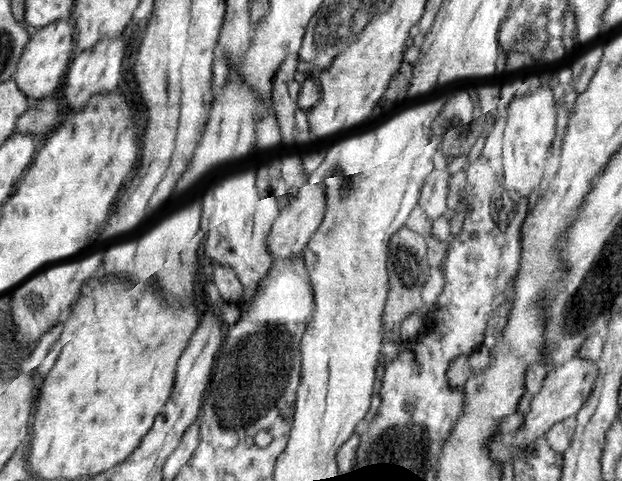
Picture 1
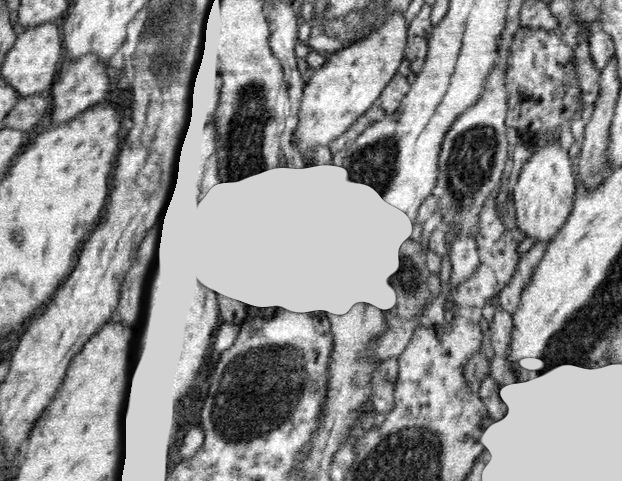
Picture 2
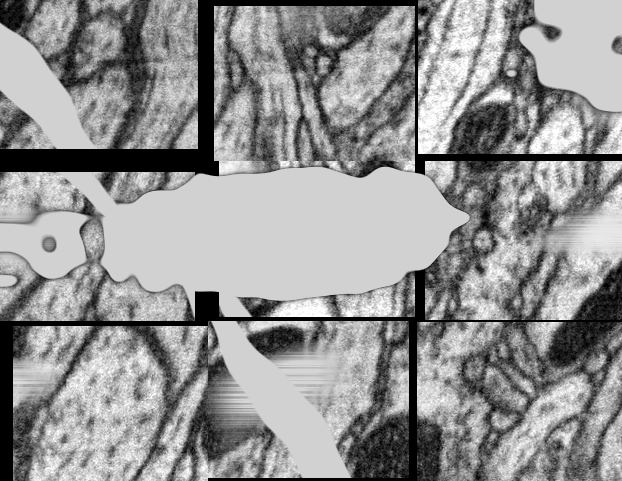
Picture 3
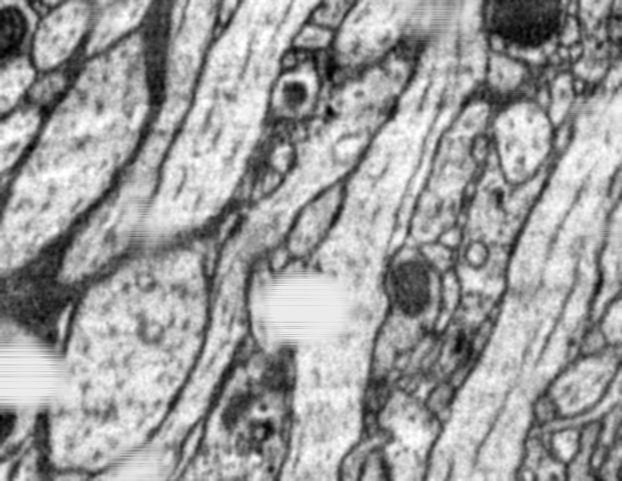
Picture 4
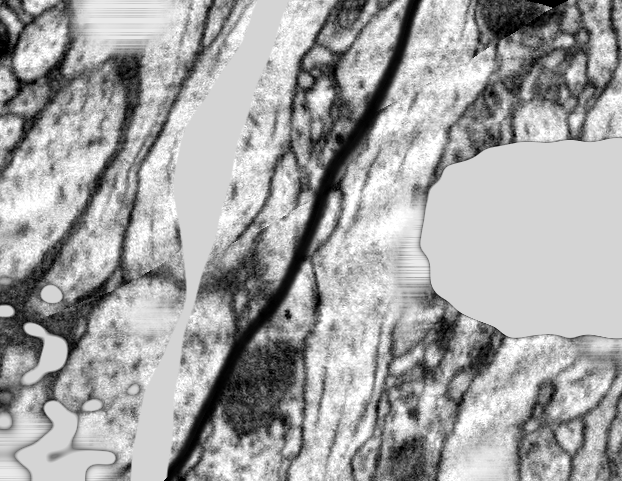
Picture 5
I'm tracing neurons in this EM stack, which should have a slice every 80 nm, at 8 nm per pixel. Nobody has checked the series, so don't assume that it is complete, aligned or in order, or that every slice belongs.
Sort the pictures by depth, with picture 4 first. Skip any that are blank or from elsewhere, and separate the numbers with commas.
4, 5, 1, 3, 2

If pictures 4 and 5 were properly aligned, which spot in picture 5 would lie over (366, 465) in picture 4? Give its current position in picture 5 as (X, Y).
(379, 459)

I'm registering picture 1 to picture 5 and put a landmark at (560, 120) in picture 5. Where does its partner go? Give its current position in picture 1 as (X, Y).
(547, 101)

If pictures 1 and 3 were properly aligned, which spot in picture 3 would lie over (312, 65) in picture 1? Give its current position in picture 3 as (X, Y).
(326, 42)

